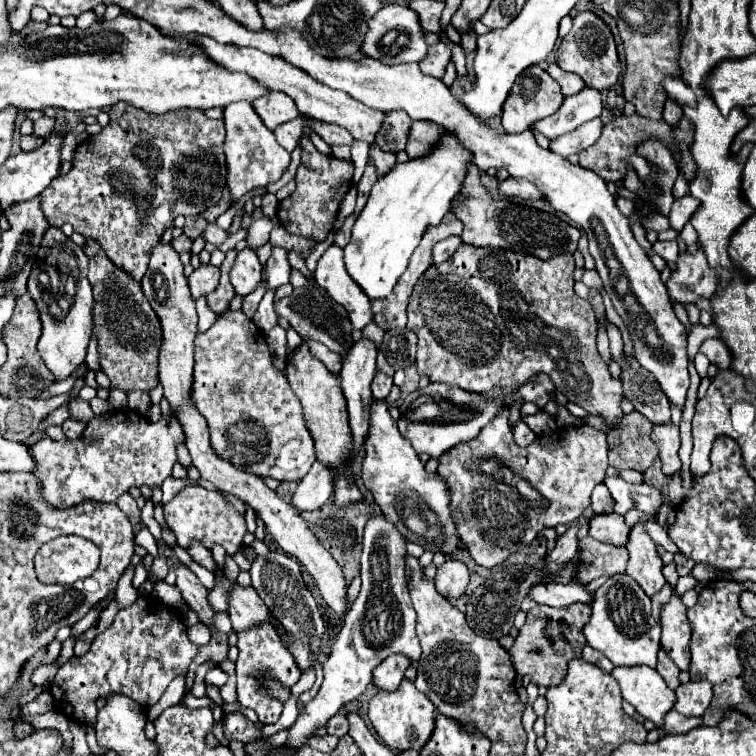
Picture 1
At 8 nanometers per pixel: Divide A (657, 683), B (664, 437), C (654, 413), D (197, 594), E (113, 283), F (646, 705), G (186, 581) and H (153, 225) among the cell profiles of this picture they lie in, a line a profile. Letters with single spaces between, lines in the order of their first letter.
A F
B
C
D G
E
H

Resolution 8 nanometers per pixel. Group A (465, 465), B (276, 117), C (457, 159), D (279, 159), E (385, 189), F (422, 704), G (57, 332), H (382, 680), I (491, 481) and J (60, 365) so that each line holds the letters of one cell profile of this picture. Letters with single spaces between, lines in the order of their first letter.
A I
B
C E
D
F
G J
H

